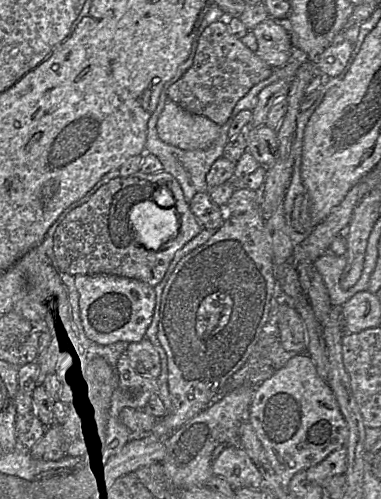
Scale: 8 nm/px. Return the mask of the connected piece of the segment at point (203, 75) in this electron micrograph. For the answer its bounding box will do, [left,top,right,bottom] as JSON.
[166,21,273,126]

